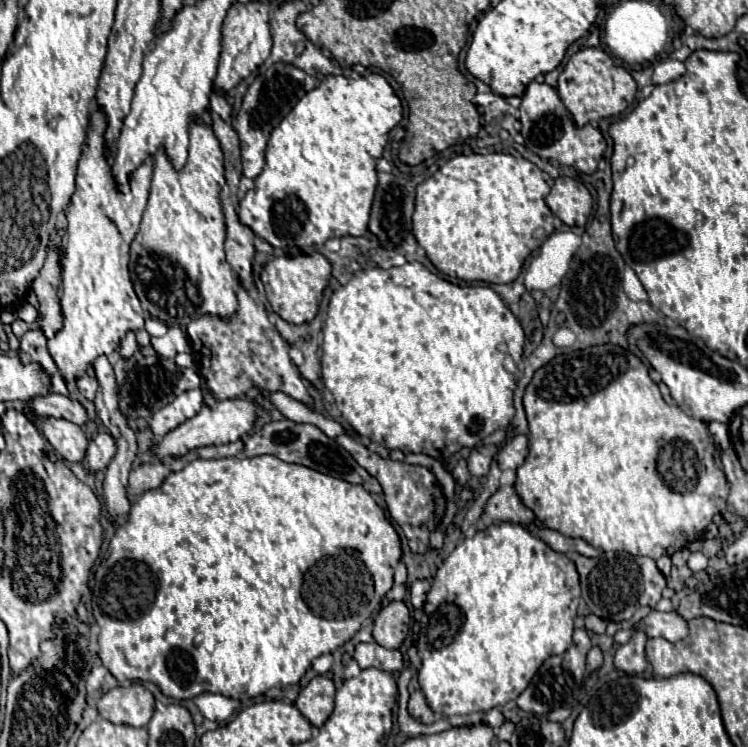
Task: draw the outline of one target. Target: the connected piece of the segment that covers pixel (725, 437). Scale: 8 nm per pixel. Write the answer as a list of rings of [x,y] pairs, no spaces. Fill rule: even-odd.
[[[708,422],[708,432],[714,440],[714,444],[718,444],[722,450],[726,450],[730,446],[730,434],[728,434],[728,426],[722,422]]]

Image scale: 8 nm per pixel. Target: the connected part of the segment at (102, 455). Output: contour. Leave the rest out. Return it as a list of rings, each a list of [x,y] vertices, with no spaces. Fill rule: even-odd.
[[[98,434],[98,436],[92,438],[92,442],[90,442],[88,450],[86,450],[84,466],[92,474],[96,474],[98,470],[106,470],[106,466],[114,458],[114,454],[116,454],[114,438],[110,434]]]

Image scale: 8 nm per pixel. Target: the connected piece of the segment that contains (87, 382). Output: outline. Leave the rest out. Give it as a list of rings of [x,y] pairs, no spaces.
[[[84,374],[82,378],[78,378],[78,380],[76,380],[76,386],[78,386],[78,390],[80,390],[88,400],[92,400],[92,398],[94,398],[94,394],[96,394],[98,382],[96,382],[96,378],[94,378],[94,376]]]

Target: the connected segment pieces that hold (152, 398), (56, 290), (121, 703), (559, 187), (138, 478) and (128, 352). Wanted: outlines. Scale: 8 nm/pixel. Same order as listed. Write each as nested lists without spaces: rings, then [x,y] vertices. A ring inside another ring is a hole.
[[[144,356],[134,370],[128,374],[126,384],[120,388],[120,408],[130,418],[136,416],[136,408],[144,406],[148,410],[158,410],[166,404],[170,404],[178,394],[198,388],[202,384],[202,376],[196,370],[190,368],[178,368],[174,362],[164,360],[162,356]]]
[[[48,250],[38,278],[32,282],[32,292],[38,298],[38,318],[28,324],[16,319],[11,328],[19,339],[28,330],[42,330],[46,338],[52,338],[62,328],[62,308],[60,308],[60,286],[62,286],[62,250]]]
[[[132,682],[130,686],[122,688],[112,688],[110,692],[106,692],[100,700],[98,700],[98,712],[110,720],[112,724],[128,724],[134,728],[142,728],[150,722],[152,714],[154,714],[154,696],[150,690],[146,690],[140,682]]]
[[[568,176],[556,178],[546,204],[554,216],[558,216],[568,226],[584,226],[592,212],[592,196],[582,182]]]
[[[146,462],[136,466],[130,472],[130,482],[128,482],[128,494],[130,496],[140,496],[146,490],[154,490],[158,488],[164,478],[170,474],[170,470],[160,464],[160,462]]]
[[[130,330],[124,338],[122,338],[122,342],[118,344],[118,354],[124,358],[124,360],[128,360],[128,358],[132,358],[132,354],[138,350],[138,342],[136,342],[136,336],[134,336],[134,332]]]

